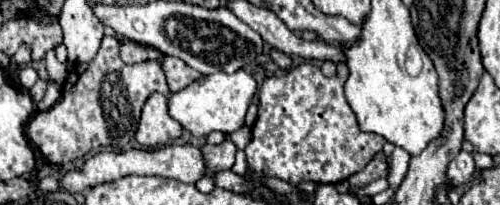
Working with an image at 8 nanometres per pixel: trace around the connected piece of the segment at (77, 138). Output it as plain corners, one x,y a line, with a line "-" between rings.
103,37
99,53
89,63
77,65
73,81
71,77
65,81
61,101
31,119
27,135
53,165
73,163
97,147
125,149
135,137
141,109
153,93
169,95
159,63
125,65
119,59
119,41

